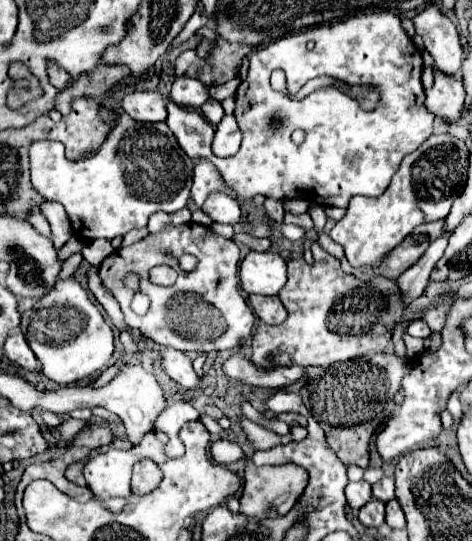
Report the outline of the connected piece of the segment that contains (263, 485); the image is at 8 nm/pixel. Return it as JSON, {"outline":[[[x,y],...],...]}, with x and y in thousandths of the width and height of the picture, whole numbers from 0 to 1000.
{"outline":[[[534,852],[521,856],[521,878],[517,878],[517,908],[508,919],[508,948],[521,956],[542,959],[568,959],[585,952],[606,952],[636,922],[653,896],[653,874],[648,867],[631,860],[589,860],[589,863],[542,863]]]}

